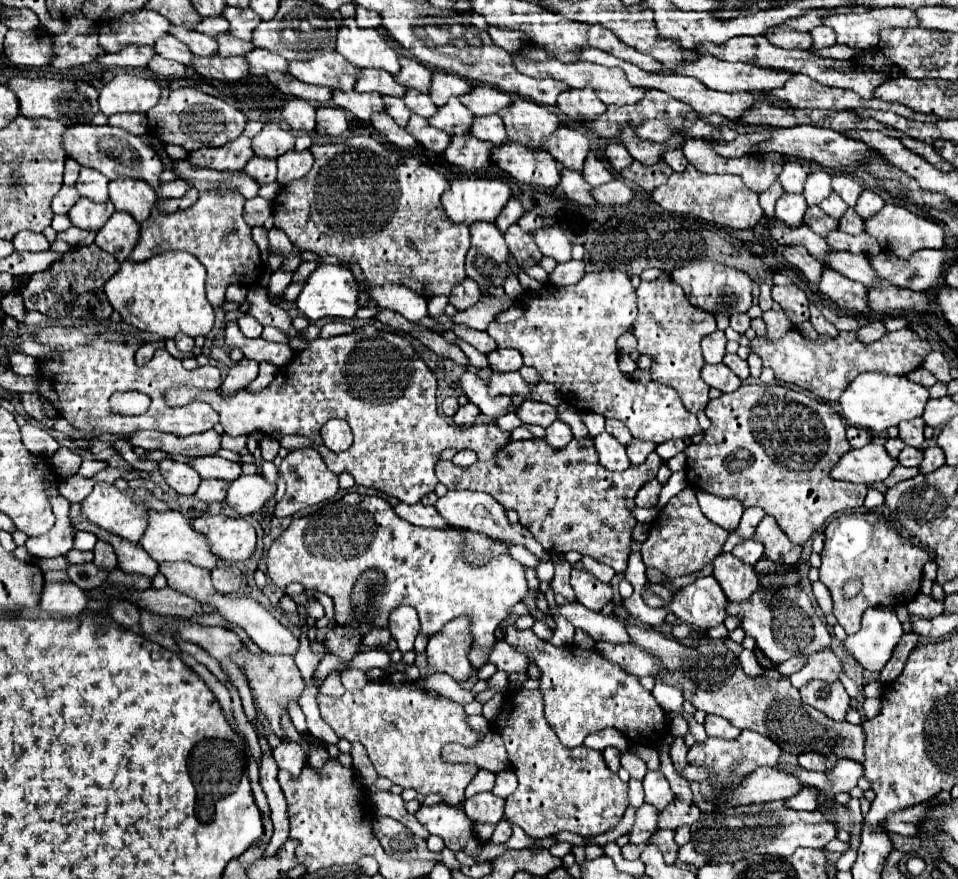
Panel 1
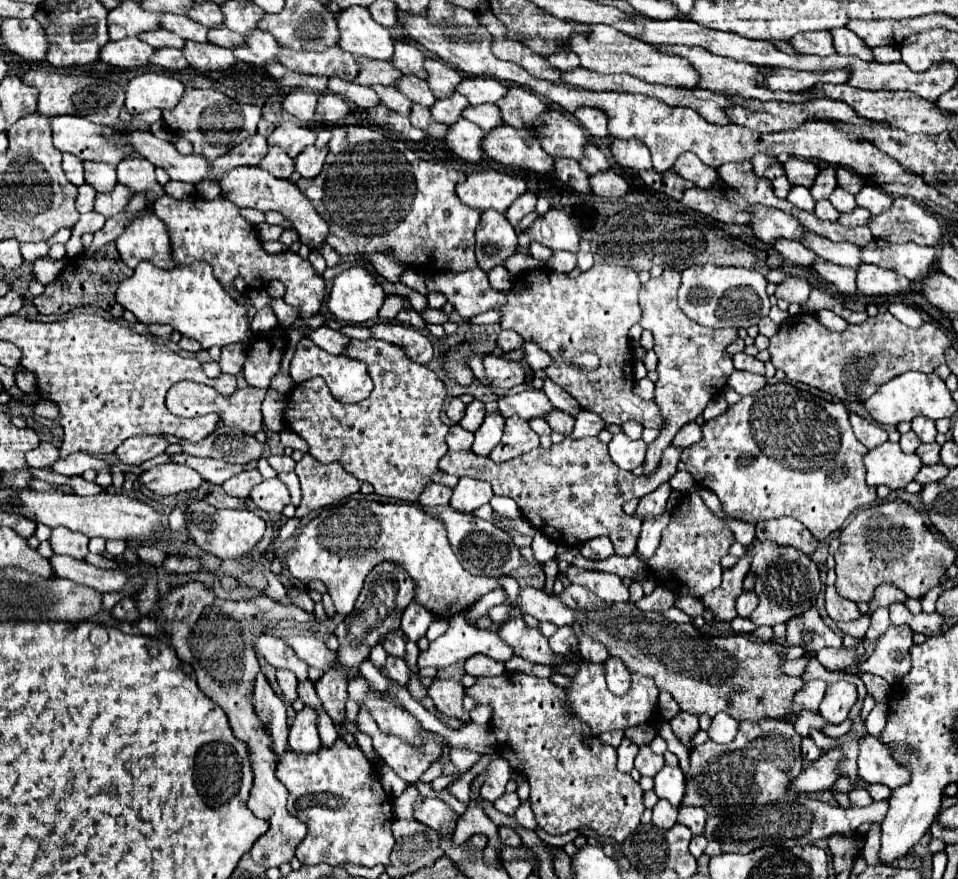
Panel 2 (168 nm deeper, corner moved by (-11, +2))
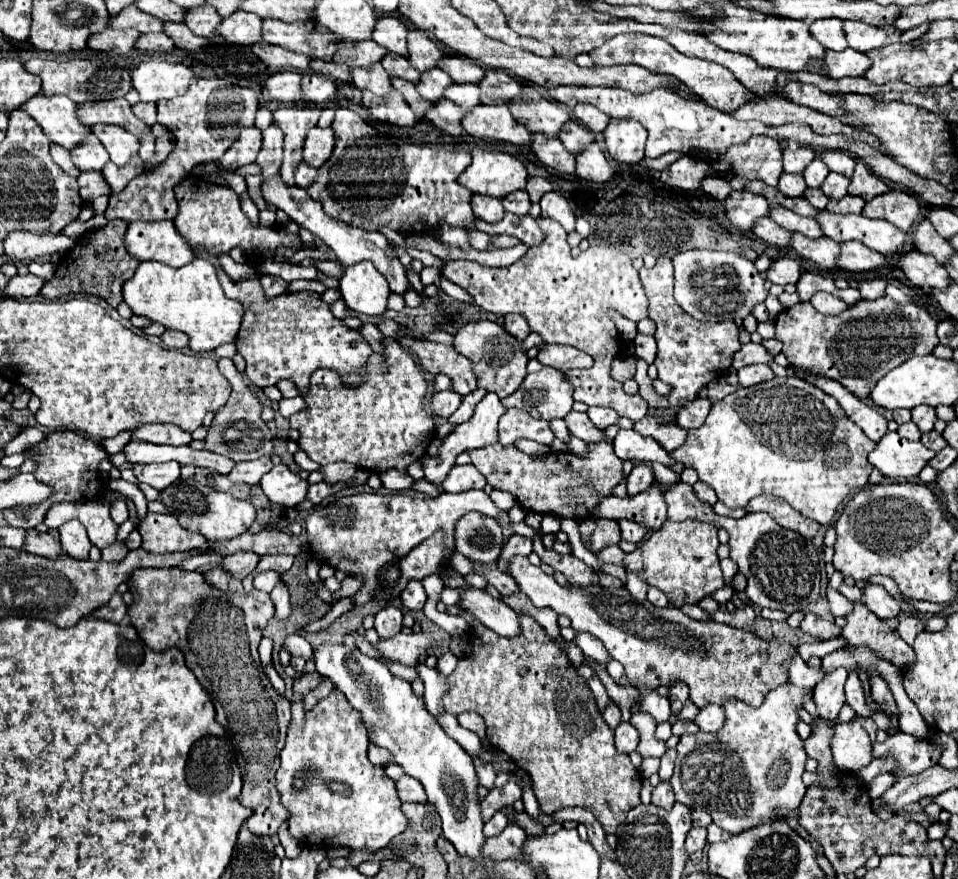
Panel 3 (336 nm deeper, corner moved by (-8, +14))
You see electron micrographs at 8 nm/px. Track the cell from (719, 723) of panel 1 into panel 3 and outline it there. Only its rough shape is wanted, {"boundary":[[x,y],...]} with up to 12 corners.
{"boundary":[[709,704],[699,710],[695,724],[703,732],[723,726],[723,708]]}

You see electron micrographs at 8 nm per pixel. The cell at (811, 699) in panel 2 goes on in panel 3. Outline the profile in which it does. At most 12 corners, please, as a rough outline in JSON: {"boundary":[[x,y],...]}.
{"boundary":[[805,688],[681,736],[675,800],[729,834],[787,818],[807,790]]}

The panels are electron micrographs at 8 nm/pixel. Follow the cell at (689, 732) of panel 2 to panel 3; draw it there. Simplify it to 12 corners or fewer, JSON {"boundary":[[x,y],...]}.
{"boundary":[[683,682],[669,686],[671,710],[679,712],[689,698]]}

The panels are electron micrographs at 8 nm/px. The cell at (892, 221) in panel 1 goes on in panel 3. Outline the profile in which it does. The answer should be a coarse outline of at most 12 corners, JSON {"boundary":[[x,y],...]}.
{"boundary":[[891,190],[865,204],[867,218],[881,218],[911,232],[921,220],[913,194]]}

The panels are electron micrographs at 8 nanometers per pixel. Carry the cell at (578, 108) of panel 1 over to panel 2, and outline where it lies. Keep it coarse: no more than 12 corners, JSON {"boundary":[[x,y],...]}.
{"boundary":[[580,106],[574,118],[590,136],[608,136],[608,116]]}

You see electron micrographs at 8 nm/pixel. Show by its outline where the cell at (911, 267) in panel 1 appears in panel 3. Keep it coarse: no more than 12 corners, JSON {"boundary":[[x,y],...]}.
{"boundary":[[827,210],[815,220],[835,242],[861,240],[883,256],[913,248],[911,236],[885,220]]}

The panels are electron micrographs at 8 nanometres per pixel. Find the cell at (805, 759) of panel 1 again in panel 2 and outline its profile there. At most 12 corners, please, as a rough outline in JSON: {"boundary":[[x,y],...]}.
{"boundary":[[812,738],[802,740],[802,756],[808,762],[818,760],[822,750]]}

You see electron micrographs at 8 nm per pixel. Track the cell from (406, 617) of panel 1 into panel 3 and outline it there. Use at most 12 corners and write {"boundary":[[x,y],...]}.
{"boundary":[[419,580],[407,582],[401,602],[407,610],[423,610],[427,594]]}

